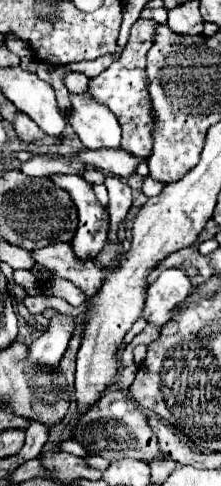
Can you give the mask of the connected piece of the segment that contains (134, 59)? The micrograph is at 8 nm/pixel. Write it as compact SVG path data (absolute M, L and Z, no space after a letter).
M138 20L134 22L130 30L128 44L108 70L98 74L96 78L90 78L90 94L98 98L98 102L106 104L118 118L122 128L122 148L140 156L148 158L152 150L152 128L154 128L154 114L150 114L150 94L146 90L146 54L154 42L154 30L158 22L154 20Z

